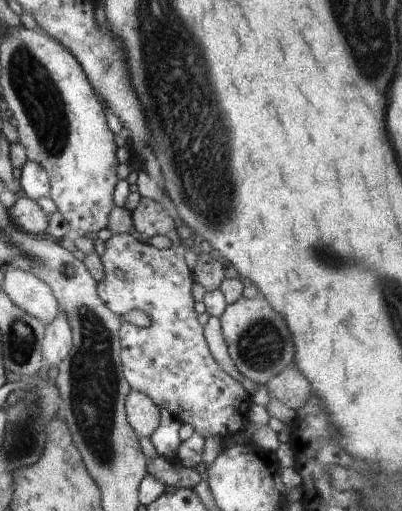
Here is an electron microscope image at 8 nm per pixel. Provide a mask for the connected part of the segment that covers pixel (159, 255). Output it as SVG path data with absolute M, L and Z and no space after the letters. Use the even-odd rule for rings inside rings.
M141 197L139 205L131 211L134 231L128 235L113 235L105 242L105 251L101 256L104 277L98 282L98 297L112 313L126 315L134 309L144 311L150 317L148 327L136 327L128 321L120 324L119 339L121 345L121 363L123 375L131 389L144 393L159 408L164 407L178 421L188 423L198 435L204 439L219 435L223 439L244 431L249 422L248 412L251 407L250 395L241 383L230 377L224 369L214 361L206 343L203 326L198 322L198 313L194 309L192 285L194 278L191 269L186 265L184 253L187 245L176 232L176 223L168 214L165 206L148 197ZM164 235L172 244L166 250L159 250L148 239Z

